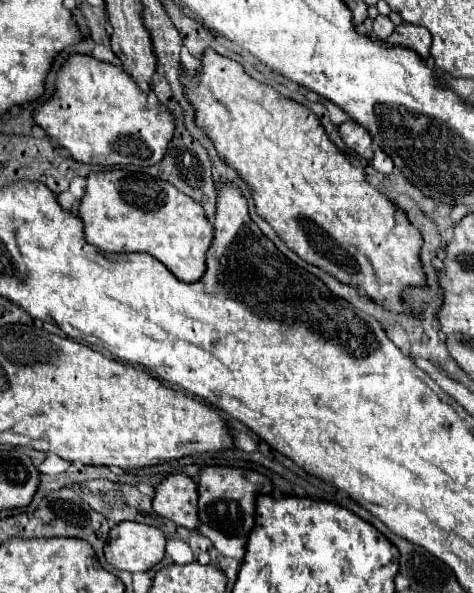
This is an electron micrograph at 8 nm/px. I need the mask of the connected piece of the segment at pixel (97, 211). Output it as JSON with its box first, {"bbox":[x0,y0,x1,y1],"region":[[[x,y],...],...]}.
{"bbox":[78,170,214,282],"region":[[[130,170],[90,172],[78,214],[88,244],[104,252],[146,252],[184,282],[196,282],[204,274],[206,250],[214,234],[212,226],[198,202],[172,188],[172,184],[164,184],[164,180]]]}

